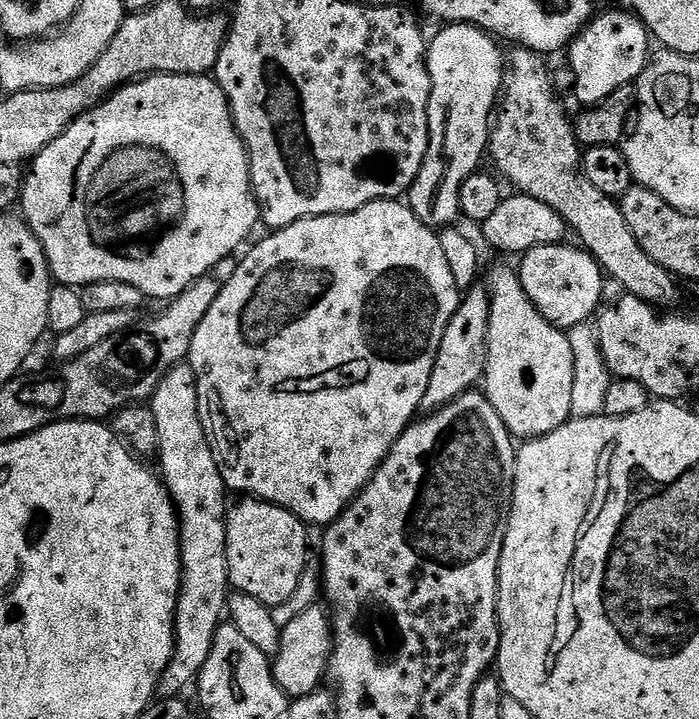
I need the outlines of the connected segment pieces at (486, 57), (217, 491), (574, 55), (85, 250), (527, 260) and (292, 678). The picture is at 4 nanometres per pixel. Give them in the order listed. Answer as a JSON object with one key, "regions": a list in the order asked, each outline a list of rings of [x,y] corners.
{"regions":[[[[448,24],[441,27],[439,34],[431,40],[427,45],[426,55],[428,57],[428,73],[430,74],[430,82],[432,89],[430,90],[430,106],[428,107],[428,149],[426,150],[426,158],[422,162],[422,170],[418,174],[418,178],[412,184],[412,189],[408,191],[406,203],[411,208],[412,213],[423,222],[426,227],[433,230],[443,230],[449,226],[455,225],[461,219],[460,214],[460,195],[462,194],[462,184],[466,182],[466,178],[470,178],[481,167],[480,159],[485,159],[486,153],[490,148],[490,129],[494,124],[494,113],[498,108],[498,101],[502,96],[502,89],[506,84],[506,56],[500,53],[501,45],[489,33],[484,32],[480,28],[475,28],[472,24]]],[[[187,362],[171,368],[160,379],[156,393],[152,395],[150,407],[154,414],[154,422],[158,422],[158,438],[160,439],[159,471],[162,473],[164,487],[176,505],[176,514],[180,518],[180,597],[176,607],[176,652],[172,655],[170,666],[160,675],[159,695],[164,698],[176,698],[188,687],[195,685],[200,679],[202,666],[206,666],[206,658],[210,658],[210,650],[214,646],[216,632],[220,629],[226,616],[230,585],[228,583],[228,555],[226,554],[226,522],[230,507],[229,489],[224,487],[224,479],[220,473],[218,462],[212,453],[210,442],[204,433],[202,418],[198,414],[198,386],[194,378],[194,370]]],[[[631,11],[593,15],[566,49],[567,67],[570,69],[574,93],[576,92],[580,106],[601,104],[606,98],[610,98],[610,94],[614,94],[614,90],[639,80],[650,59],[648,40],[650,41],[648,29],[640,21],[640,17]]],[[[157,74],[155,76],[145,76],[138,80],[133,80],[130,84],[125,84],[124,87],[116,89],[112,95],[107,96],[106,99],[100,101],[96,107],[91,108],[88,112],[83,112],[78,119],[70,125],[58,138],[54,138],[54,142],[50,142],[50,146],[46,146],[46,150],[42,150],[36,155],[36,159],[31,161],[30,167],[27,169],[24,177],[24,189],[20,191],[20,199],[18,201],[18,208],[21,208],[22,219],[28,228],[38,238],[38,242],[42,246],[42,250],[48,259],[48,269],[52,271],[52,279],[57,285],[67,286],[77,290],[82,290],[87,284],[94,282],[126,282],[130,286],[142,290],[142,294],[149,301],[164,300],[163,302],[171,301],[173,298],[180,296],[188,289],[188,286],[196,280],[200,280],[203,276],[207,276],[215,264],[222,262],[222,258],[232,256],[239,253],[245,247],[244,239],[255,230],[256,224],[261,223],[260,219],[260,204],[256,200],[256,195],[252,189],[252,175],[250,174],[250,162],[248,161],[248,147],[245,146],[243,138],[238,134],[236,123],[232,120],[232,111],[228,105],[226,94],[222,90],[222,86],[211,75],[205,74],[202,76],[165,76]]],[[[565,242],[538,246],[523,253],[519,257],[520,264],[518,263],[522,290],[526,290],[538,314],[542,314],[546,322],[561,330],[589,323],[601,307],[600,299],[604,296],[604,284],[606,285],[606,277],[599,262],[585,252],[583,247],[571,248],[570,245],[571,243]]],[[[320,606],[302,610],[294,622],[280,630],[280,650],[275,657],[272,673],[278,686],[289,698],[305,696],[317,691],[325,683],[328,659],[332,652],[332,622],[327,611]]]]}

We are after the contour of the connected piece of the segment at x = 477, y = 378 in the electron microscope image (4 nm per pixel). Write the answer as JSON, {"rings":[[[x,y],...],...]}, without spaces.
{"rings":[[[474,286],[461,299],[450,326],[442,338],[434,370],[430,370],[430,386],[420,403],[425,413],[431,414],[444,408],[454,398],[473,391],[484,379],[484,363],[488,360],[488,323],[490,322],[490,292],[487,287]]]}

